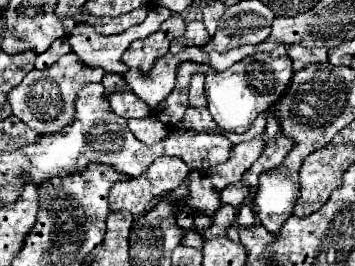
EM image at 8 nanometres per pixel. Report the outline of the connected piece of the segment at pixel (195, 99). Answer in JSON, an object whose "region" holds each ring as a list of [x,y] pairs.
{"region":[[[192,74],[190,78],[190,106],[192,108],[206,108],[206,96],[204,96],[204,74]]]}

